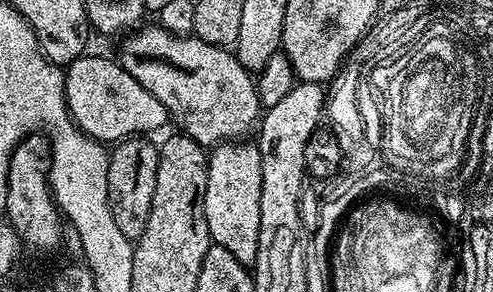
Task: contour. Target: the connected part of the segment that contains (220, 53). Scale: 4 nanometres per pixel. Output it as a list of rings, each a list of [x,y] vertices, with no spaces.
[[[161,25],[146,26],[139,26],[121,40],[122,48],[116,52],[116,58],[122,68],[132,73],[132,77],[136,77],[136,81],[140,81],[140,85],[144,85],[144,89],[148,89],[148,93],[152,93],[152,97],[168,109],[171,120],[175,124],[178,122],[177,130],[192,137],[201,147],[213,149],[219,143],[245,140],[249,136],[246,134],[250,130],[251,134],[259,126],[260,104],[255,76],[240,65],[237,54],[225,47],[206,43],[194,35],[173,35]]]

